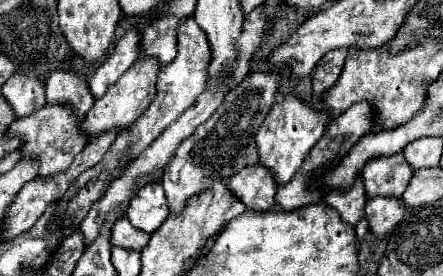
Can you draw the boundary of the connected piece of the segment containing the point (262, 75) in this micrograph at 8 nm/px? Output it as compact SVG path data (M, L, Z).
M257 71L249 73L235 89L231 89L219 105L219 109L203 123L195 133L179 143L171 161L165 167L163 187L169 201L169 211L181 213L185 201L211 187L213 181L223 177L233 177L239 173L243 165L251 165L259 161L255 133L269 113L271 105L277 99L277 91L281 85L281 75L273 71Z

